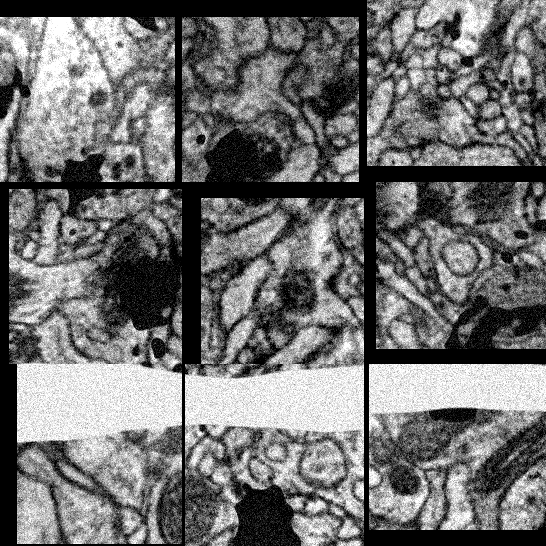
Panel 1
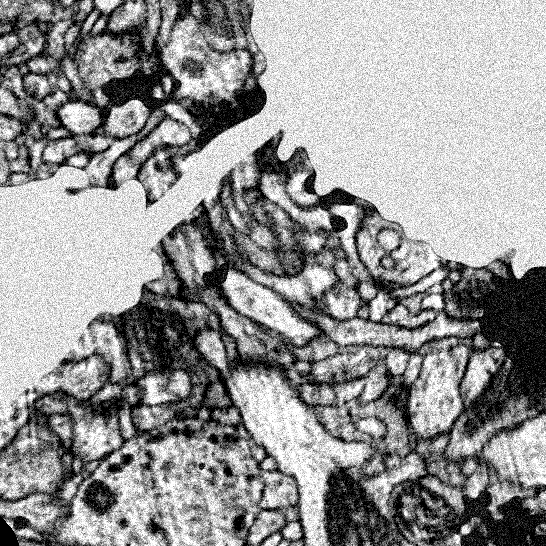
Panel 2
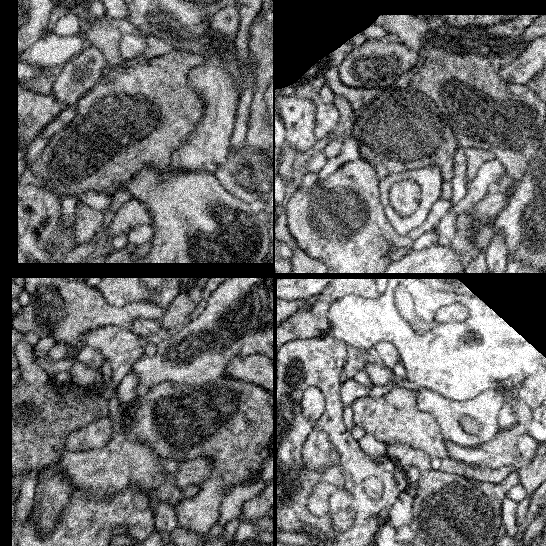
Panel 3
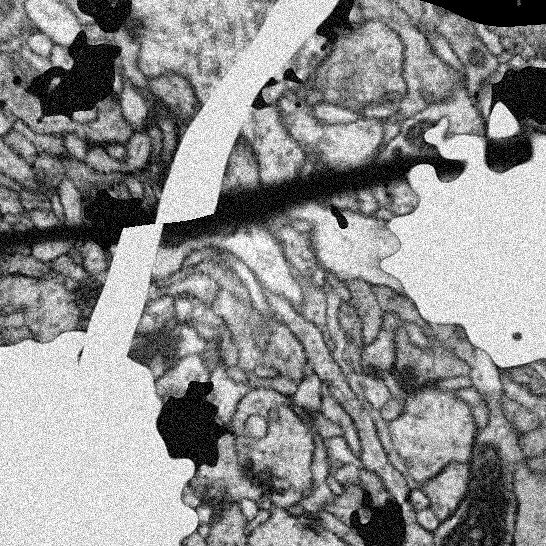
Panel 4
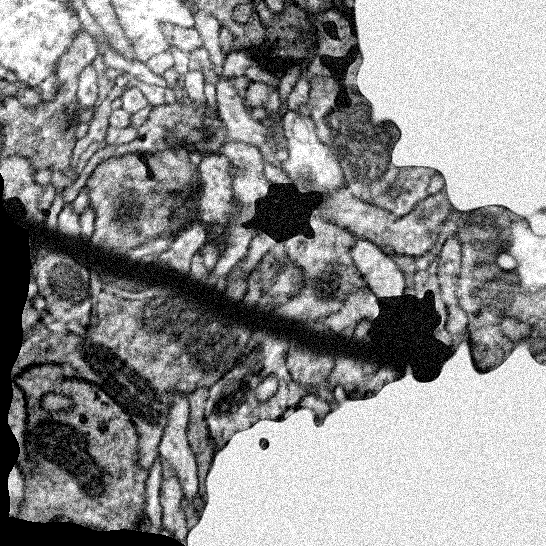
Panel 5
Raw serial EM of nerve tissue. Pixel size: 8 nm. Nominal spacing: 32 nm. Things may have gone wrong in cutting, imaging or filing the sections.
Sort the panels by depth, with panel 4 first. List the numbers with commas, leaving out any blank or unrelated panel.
4, 2, 5, 1, 3

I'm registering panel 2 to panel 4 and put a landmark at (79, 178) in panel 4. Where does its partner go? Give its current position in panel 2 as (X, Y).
(48, 169)

